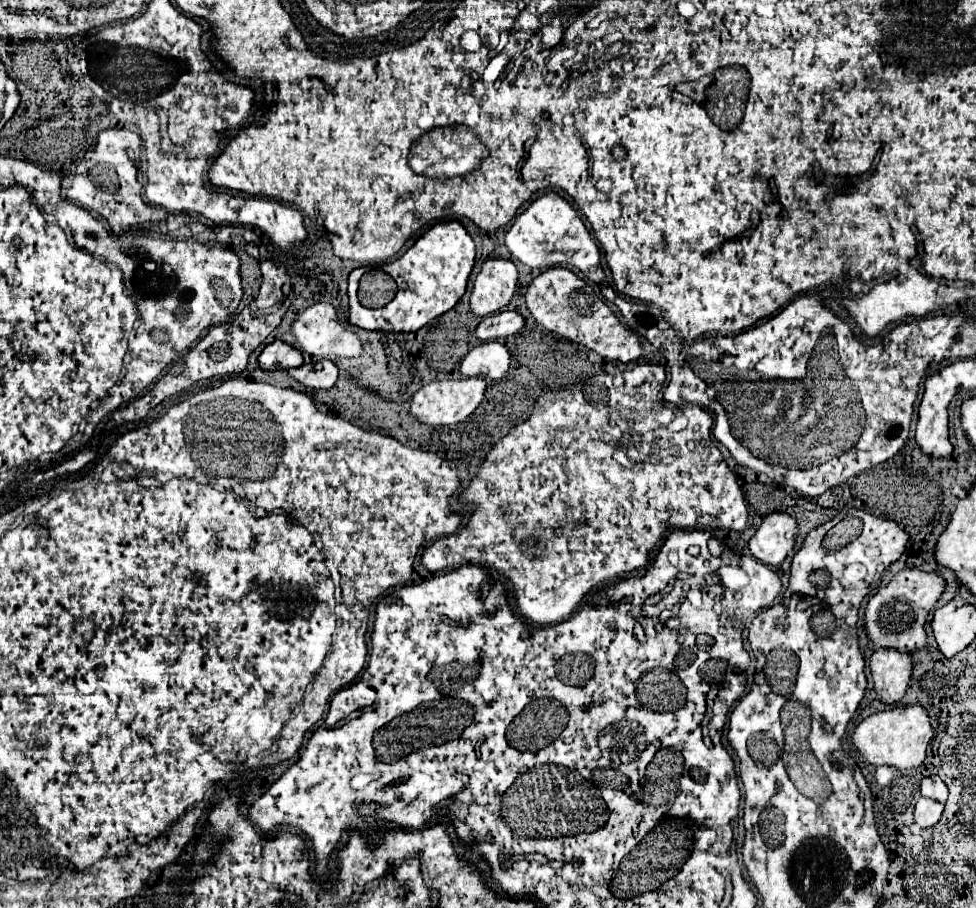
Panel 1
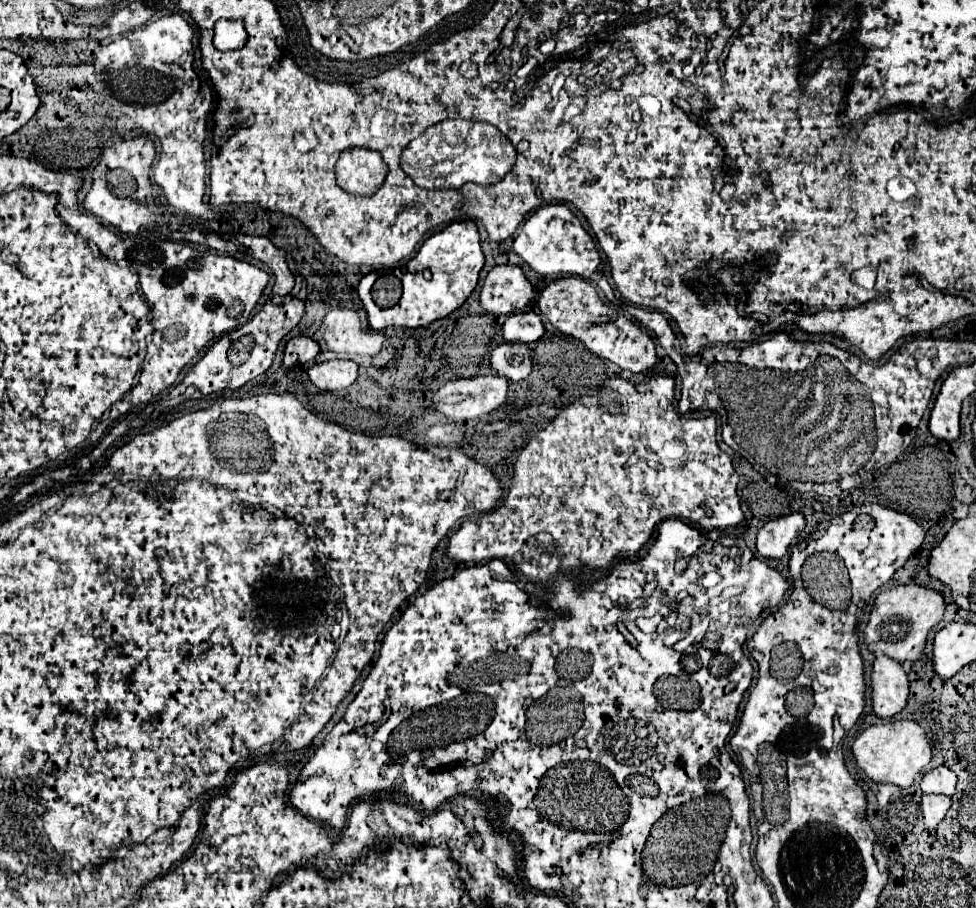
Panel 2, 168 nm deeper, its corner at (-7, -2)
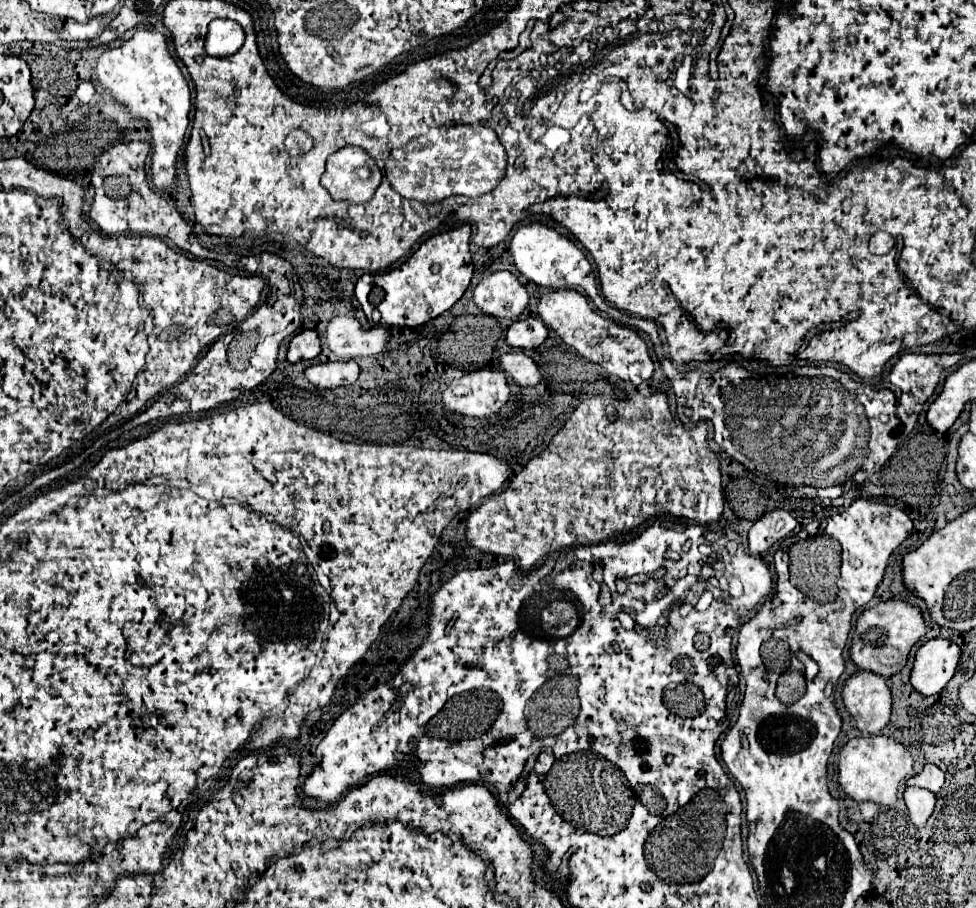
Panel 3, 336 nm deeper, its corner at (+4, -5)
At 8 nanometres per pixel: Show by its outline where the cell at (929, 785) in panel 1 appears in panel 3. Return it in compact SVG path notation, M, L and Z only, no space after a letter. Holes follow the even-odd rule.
M926 764L924 770L920 774L916 774L916 776L912 776L912 778L908 778L906 784L908 786L926 788L926 790L936 794L942 788L942 784L944 784L944 772L938 766L934 766L934 764Z

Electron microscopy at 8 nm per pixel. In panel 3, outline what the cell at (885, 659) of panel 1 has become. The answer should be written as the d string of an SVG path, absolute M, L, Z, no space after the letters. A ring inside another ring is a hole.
M858 670L846 680L842 700L862 732L878 734L890 720L892 694L884 676Z

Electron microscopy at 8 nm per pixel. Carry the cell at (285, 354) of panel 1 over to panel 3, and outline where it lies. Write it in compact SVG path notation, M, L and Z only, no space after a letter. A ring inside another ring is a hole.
M304 330L290 340L286 360L296 364L298 360L312 360L320 354L320 338L314 330Z

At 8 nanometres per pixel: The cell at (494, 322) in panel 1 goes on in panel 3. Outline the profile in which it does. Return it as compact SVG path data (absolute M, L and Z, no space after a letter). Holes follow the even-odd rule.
M526 318L508 326L506 344L514 348L530 350L530 348L538 348L546 340L546 336L548 336L548 330L542 320Z

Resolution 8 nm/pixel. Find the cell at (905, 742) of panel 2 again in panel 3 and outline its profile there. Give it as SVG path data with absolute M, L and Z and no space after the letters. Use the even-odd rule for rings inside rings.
M868 734L868 736L852 738L842 748L838 756L838 782L844 788L844 792L858 802L872 800L882 806L894 806L898 786L904 778L910 776L912 766L914 766L914 760L910 752L892 736Z

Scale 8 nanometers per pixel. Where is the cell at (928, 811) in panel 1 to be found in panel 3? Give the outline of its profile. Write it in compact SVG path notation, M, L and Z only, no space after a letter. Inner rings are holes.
M906 788L904 792L904 802L908 806L908 814L910 820L914 822L914 826L924 826L926 820L930 818L934 804L936 804L936 796L928 790L920 790L920 788Z

